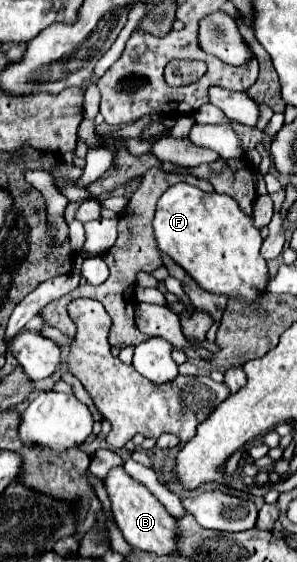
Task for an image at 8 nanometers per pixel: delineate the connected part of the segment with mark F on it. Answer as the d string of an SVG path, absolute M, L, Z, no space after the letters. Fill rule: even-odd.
M185 182L175 184L159 198L153 228L155 228L155 238L161 252L171 256L203 290L217 296L235 298L237 302L243 302L247 306L255 304L257 298L265 294L271 276L269 276L267 260L259 252L263 238L259 230L253 226L253 220L241 212L241 208L237 206L233 198L225 194L217 194L217 192L207 194Z

